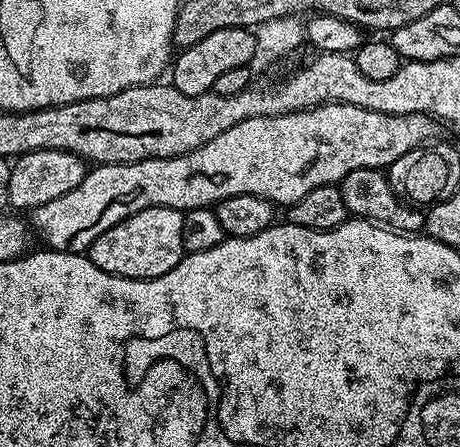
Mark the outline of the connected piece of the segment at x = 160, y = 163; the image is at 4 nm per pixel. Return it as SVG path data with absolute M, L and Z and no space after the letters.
M318 105L303 109L300 113L279 113L276 117L254 117L221 131L217 139L209 139L199 149L180 157L150 157L144 161L130 161L124 165L95 165L81 179L73 191L65 191L61 199L53 199L41 207L30 210L29 224L44 241L48 250L57 253L82 253L90 250L97 235L105 235L109 227L145 211L149 207L169 207L186 211L214 206L216 203L237 195L257 195L279 207L297 203L297 199L309 195L313 187L325 187L343 180L349 171L358 169L386 170L401 155L428 144L429 139L440 136L440 122L420 113L413 115L389 115L365 107L352 105Z

